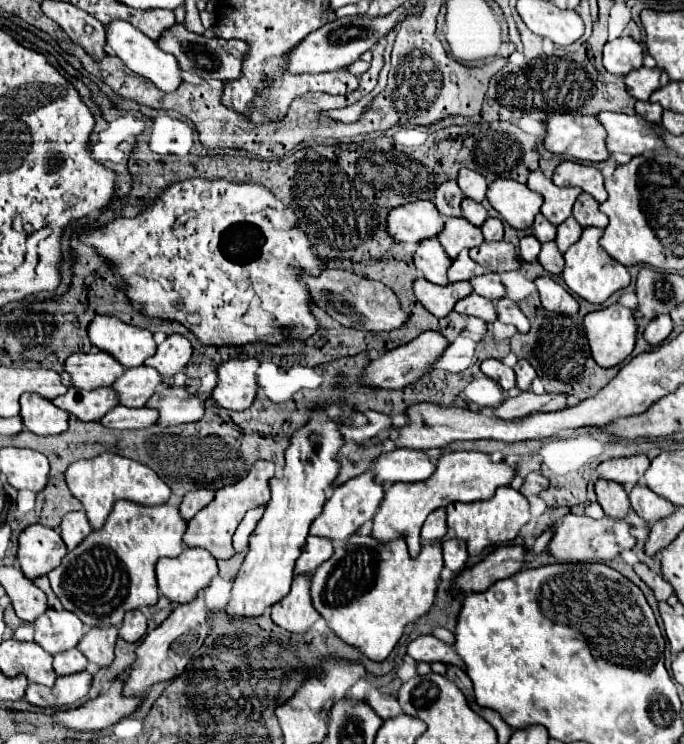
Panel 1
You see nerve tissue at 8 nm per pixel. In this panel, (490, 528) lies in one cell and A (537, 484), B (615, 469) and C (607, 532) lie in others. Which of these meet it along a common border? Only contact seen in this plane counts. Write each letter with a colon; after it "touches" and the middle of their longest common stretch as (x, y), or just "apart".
A: touches (523, 494)
B: apart
C: apart

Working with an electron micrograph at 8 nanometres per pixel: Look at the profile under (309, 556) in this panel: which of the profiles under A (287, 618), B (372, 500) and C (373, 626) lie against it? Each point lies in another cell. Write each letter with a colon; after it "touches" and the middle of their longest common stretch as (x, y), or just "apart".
A: touches (303, 573)
B: touches (322, 536)
C: touches (323, 562)

